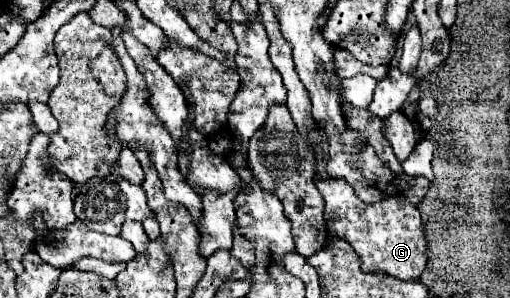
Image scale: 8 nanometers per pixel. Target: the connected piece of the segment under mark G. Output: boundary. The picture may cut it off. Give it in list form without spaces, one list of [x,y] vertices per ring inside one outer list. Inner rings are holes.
[[[315,175],[313,181],[325,199],[325,223],[329,235],[345,239],[355,249],[363,273],[381,273],[401,281],[415,281],[421,277],[427,265],[427,245],[415,205],[403,195],[383,197],[383,201],[367,205],[355,197],[355,191],[343,179]]]

